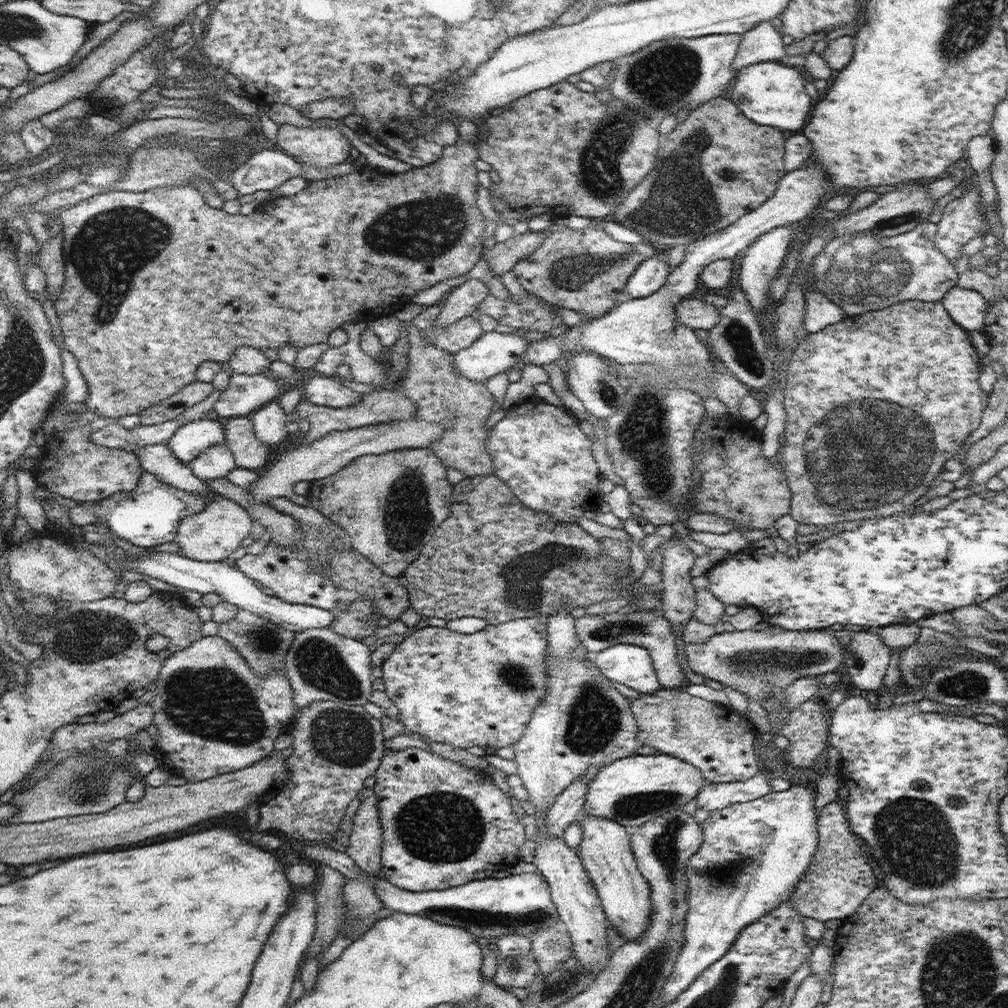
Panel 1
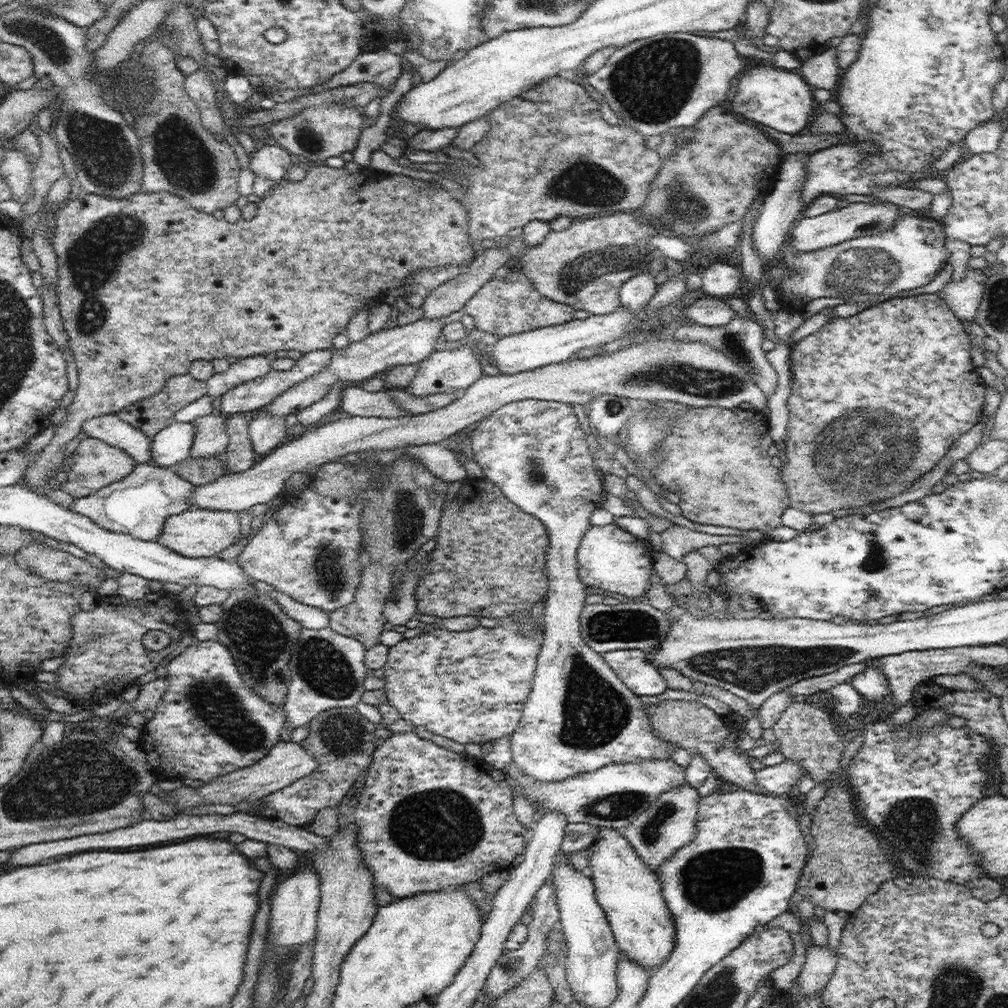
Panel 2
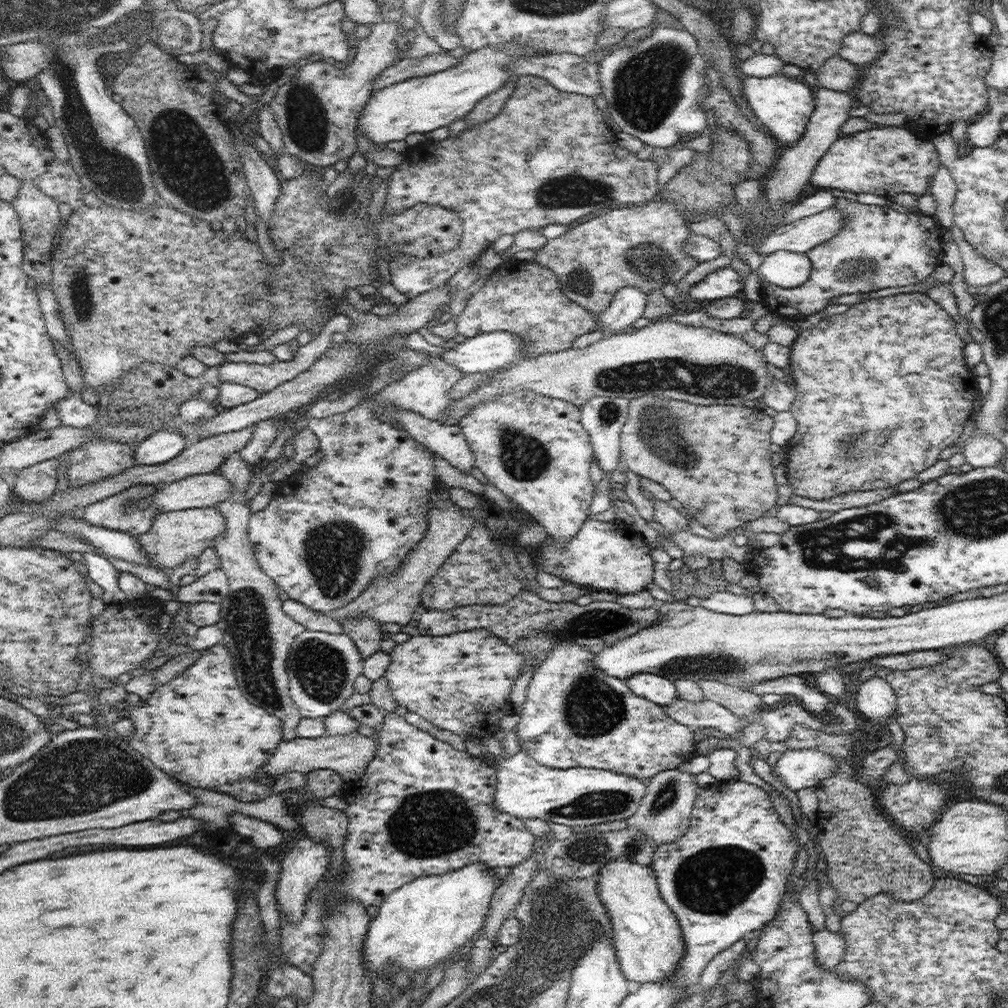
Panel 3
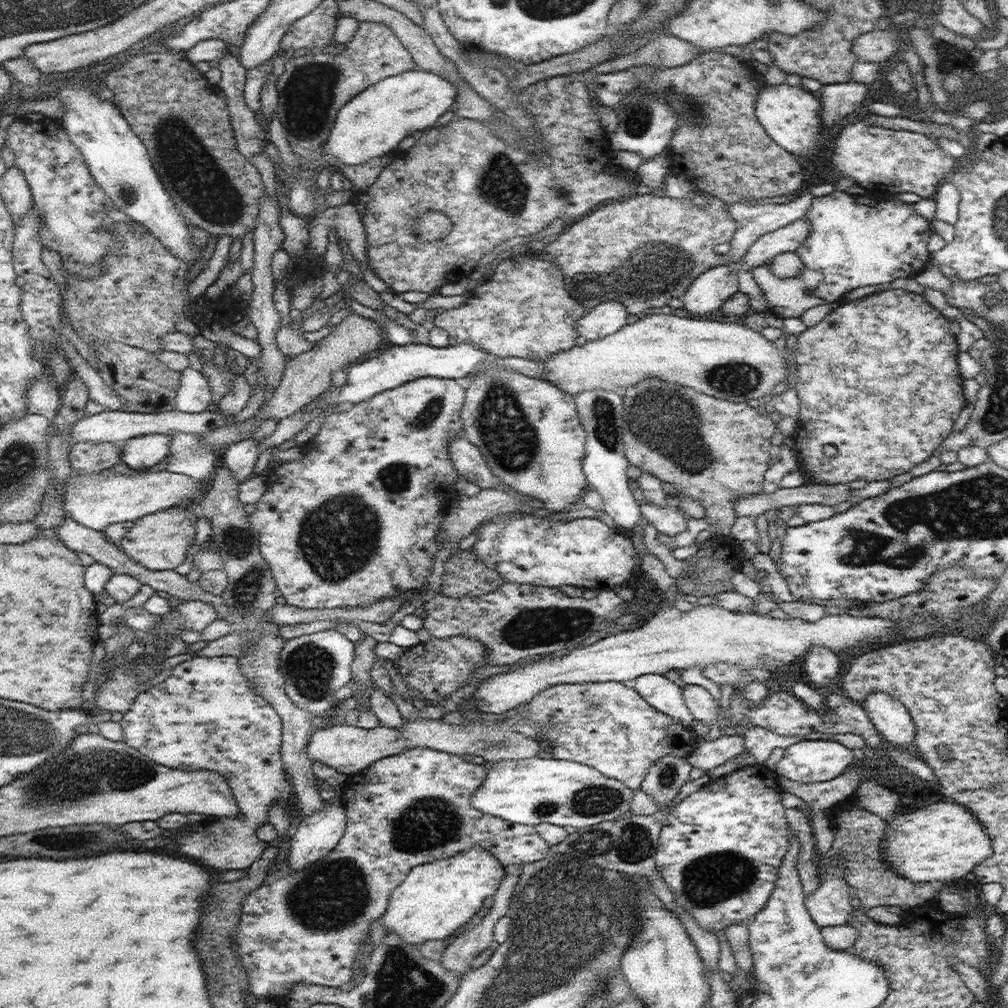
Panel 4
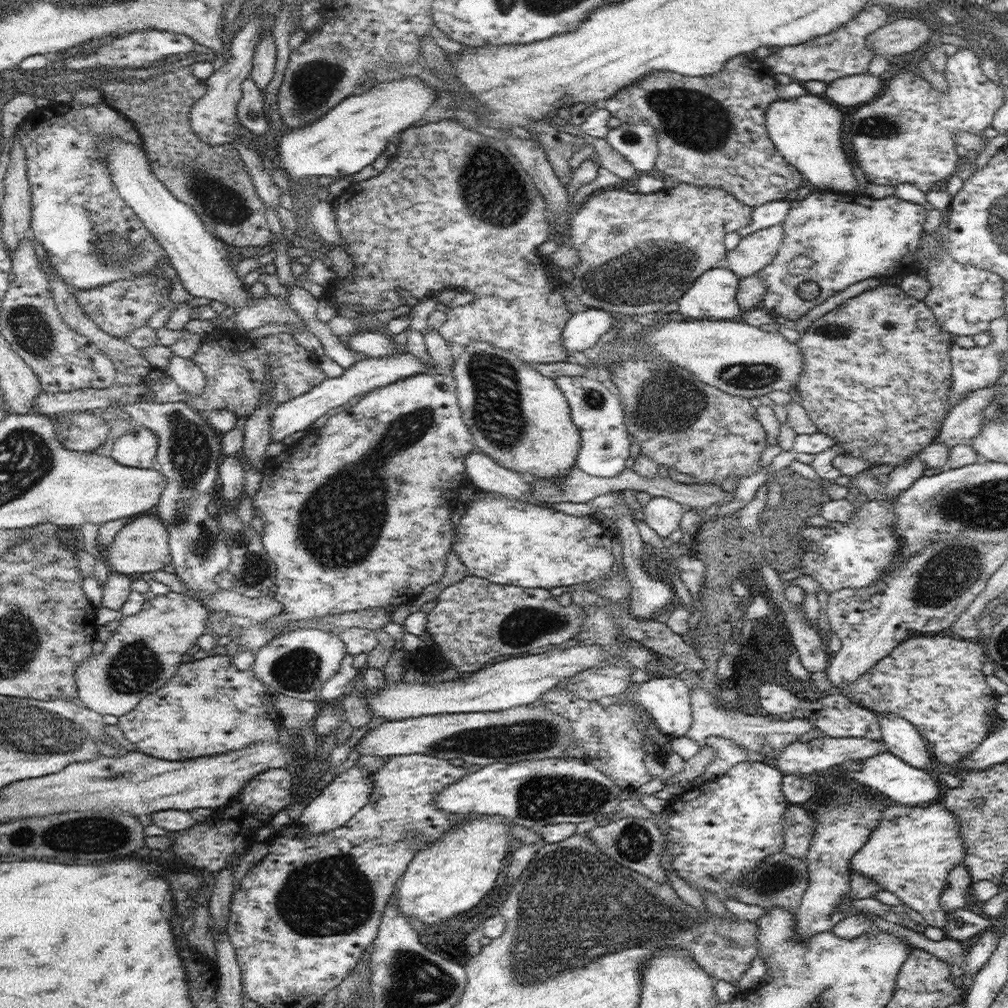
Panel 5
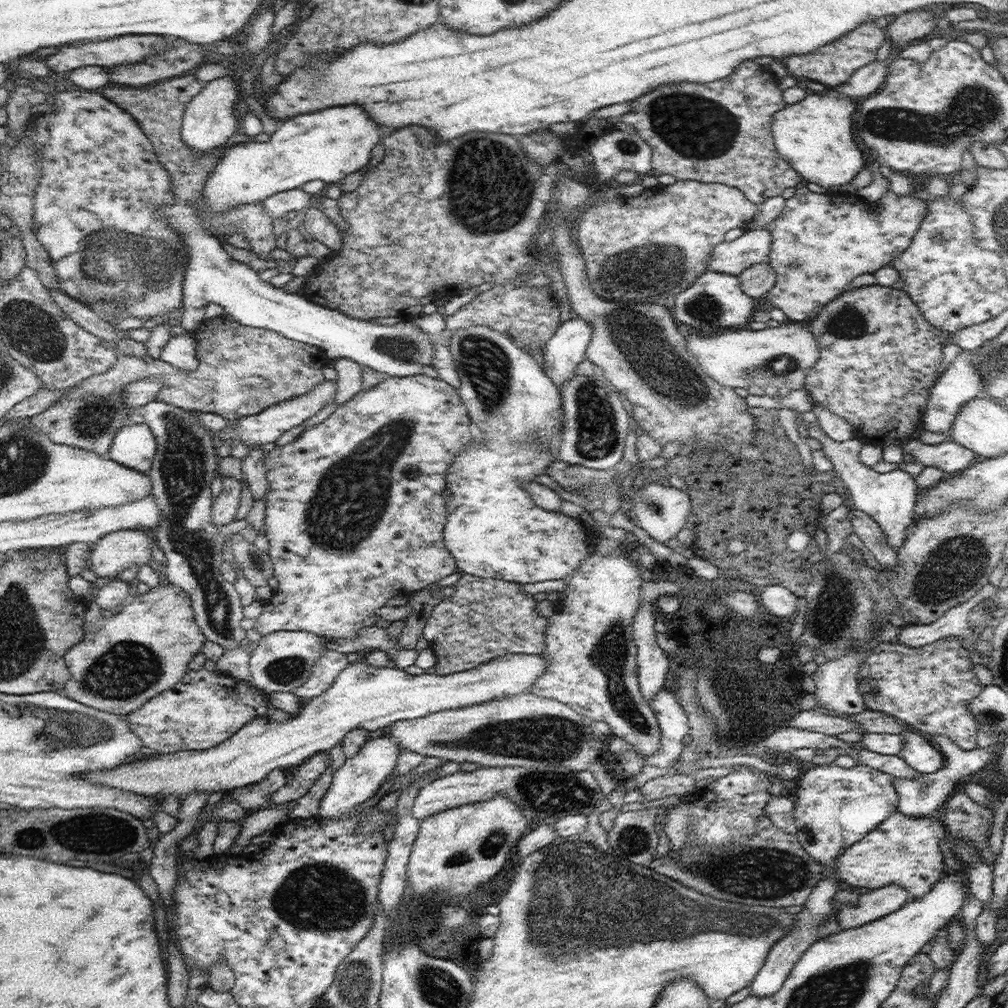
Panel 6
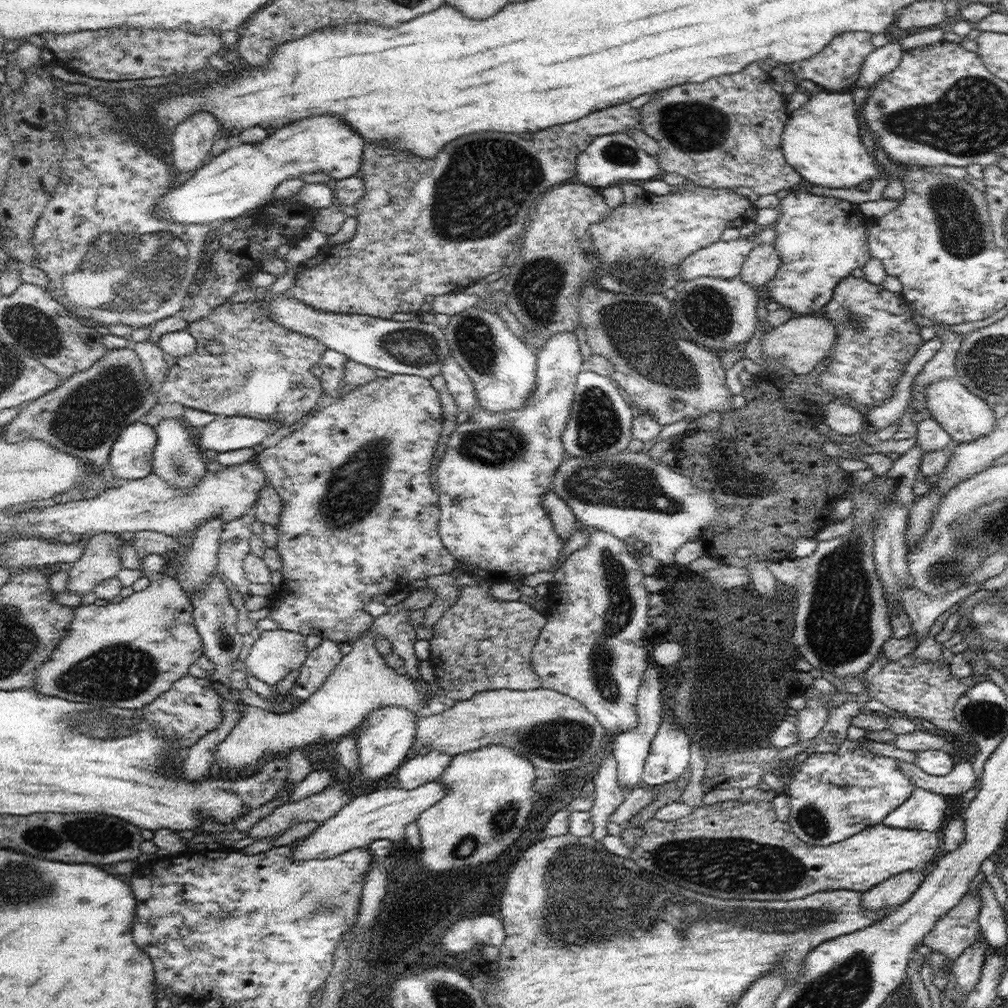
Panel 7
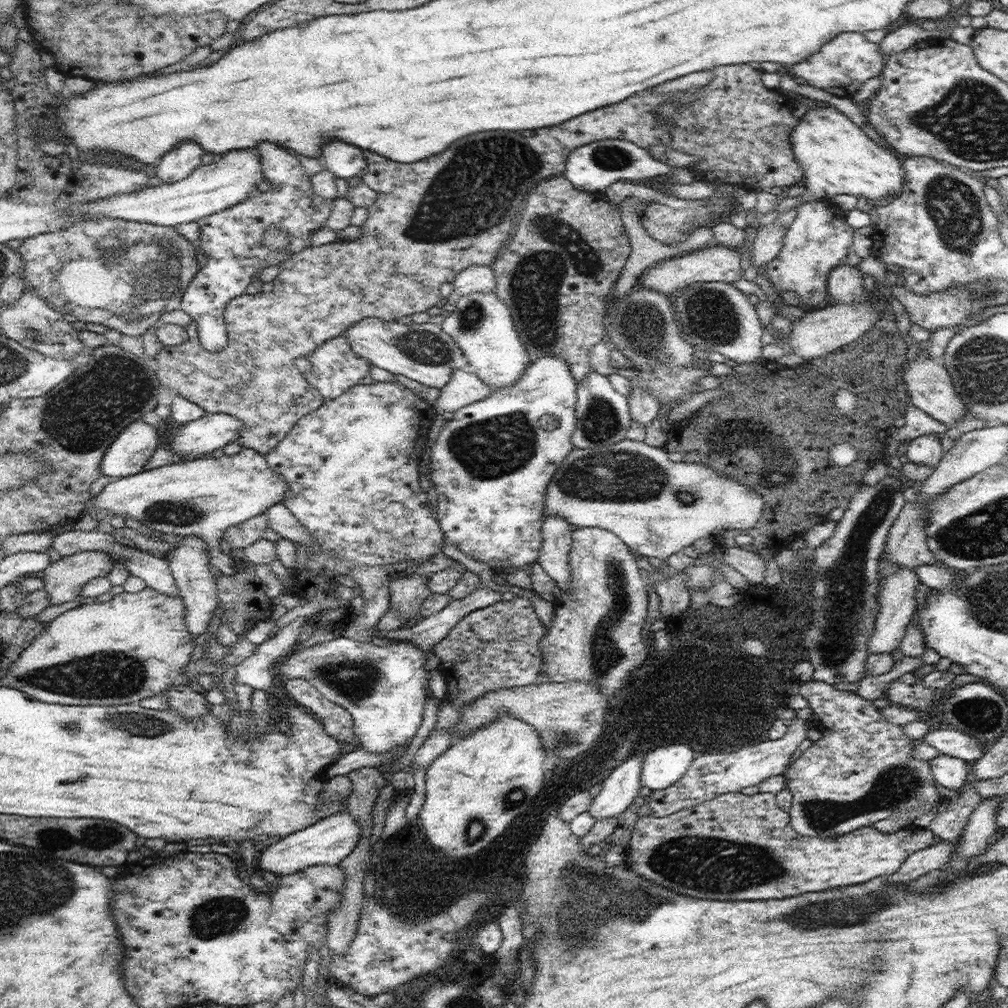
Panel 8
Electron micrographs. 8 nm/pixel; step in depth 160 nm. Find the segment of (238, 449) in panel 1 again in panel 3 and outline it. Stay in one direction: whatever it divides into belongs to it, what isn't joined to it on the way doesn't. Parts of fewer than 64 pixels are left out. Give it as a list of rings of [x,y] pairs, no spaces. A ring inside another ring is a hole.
[[[236,452],[228,456],[218,471],[235,490],[230,491],[226,501],[216,506],[227,523],[226,531],[215,538],[213,546],[219,559],[219,568],[227,574],[229,593],[221,602],[221,619],[215,625],[223,632],[222,643],[230,651],[233,669],[244,698],[283,722],[285,741],[298,737],[296,729],[302,717],[289,693],[286,663],[291,644],[306,628],[284,612],[283,601],[278,597],[278,586],[260,568],[258,559],[254,557],[254,547],[248,532],[252,512],[244,498],[252,476],[251,469]]]

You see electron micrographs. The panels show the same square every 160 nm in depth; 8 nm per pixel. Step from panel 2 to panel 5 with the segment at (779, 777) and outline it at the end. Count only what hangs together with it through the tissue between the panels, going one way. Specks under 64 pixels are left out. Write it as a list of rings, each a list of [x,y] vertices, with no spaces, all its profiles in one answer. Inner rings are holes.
[[[826,735],[821,738],[814,738],[808,742],[794,741],[779,754],[779,757],[774,760],[773,765],[786,775],[812,774],[812,772],[828,770],[832,766],[840,766],[842,762],[848,762],[849,759],[867,759],[876,753],[880,754],[882,751],[887,751],[883,740],[870,740],[869,738],[860,737],[834,738]]]

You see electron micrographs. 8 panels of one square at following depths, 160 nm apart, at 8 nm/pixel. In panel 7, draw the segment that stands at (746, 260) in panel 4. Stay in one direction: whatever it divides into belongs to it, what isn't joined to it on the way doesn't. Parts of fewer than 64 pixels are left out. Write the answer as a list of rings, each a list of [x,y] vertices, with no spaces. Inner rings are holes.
[[[776,226],[761,228],[754,236],[741,236],[738,240],[718,240],[693,252],[683,260],[679,273],[684,281],[700,277],[733,279],[741,274],[741,265],[750,252],[761,242],[773,244],[776,240]]]

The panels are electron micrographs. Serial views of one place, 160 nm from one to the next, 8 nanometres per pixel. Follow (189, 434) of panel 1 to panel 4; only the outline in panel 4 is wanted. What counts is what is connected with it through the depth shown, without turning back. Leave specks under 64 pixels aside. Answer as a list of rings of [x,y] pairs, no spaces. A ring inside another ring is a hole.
[[[150,434],[121,444],[121,461],[136,471],[156,466],[170,455],[170,435]]]

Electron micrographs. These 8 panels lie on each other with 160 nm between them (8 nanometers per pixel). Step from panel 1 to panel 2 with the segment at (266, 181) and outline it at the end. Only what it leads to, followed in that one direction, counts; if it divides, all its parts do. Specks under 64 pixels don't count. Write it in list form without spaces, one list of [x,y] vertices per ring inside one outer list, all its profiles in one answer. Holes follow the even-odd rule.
[[[268,144],[251,154],[249,169],[255,176],[265,176],[276,183],[283,180],[284,174],[289,172],[294,162],[296,161],[292,154],[280,145]]]

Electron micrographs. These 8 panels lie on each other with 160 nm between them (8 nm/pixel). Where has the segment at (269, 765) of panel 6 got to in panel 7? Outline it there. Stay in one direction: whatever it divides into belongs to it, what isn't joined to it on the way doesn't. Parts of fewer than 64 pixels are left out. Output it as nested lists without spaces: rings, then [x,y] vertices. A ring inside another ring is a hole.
[[[371,628],[361,634],[361,638],[353,641],[352,651],[342,657],[333,668],[332,674],[309,700],[302,702],[295,711],[286,709],[277,713],[256,706],[246,705],[241,712],[237,725],[230,734],[216,747],[214,762],[218,766],[240,768],[240,772],[255,769],[261,761],[266,760],[264,754],[286,754],[292,749],[315,745],[324,740],[336,740],[340,736],[352,734],[365,722],[365,718],[380,707],[402,707],[410,713],[419,714],[439,690],[435,681],[428,683],[422,679],[415,681],[386,663],[377,651]]]

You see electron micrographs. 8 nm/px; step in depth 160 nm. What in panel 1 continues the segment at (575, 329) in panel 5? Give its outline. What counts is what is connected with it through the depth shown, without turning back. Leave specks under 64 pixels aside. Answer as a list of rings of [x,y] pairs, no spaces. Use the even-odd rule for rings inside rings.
[[[658,249],[658,254],[646,258],[629,276],[623,295],[632,299],[643,299],[660,290],[666,282],[672,267],[669,267],[666,249]]]

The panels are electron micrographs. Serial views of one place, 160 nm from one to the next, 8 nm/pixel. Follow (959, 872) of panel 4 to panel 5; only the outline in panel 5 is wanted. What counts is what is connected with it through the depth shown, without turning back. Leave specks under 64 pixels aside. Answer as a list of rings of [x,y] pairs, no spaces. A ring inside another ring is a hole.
[[[944,804],[924,808],[890,806],[884,808],[879,825],[864,846],[852,856],[851,870],[854,874],[869,876],[883,890],[896,894],[904,905],[916,910],[929,926],[941,929],[948,939],[947,914],[940,909],[939,896],[947,886],[946,878],[950,871],[962,864],[966,855],[959,820]]]

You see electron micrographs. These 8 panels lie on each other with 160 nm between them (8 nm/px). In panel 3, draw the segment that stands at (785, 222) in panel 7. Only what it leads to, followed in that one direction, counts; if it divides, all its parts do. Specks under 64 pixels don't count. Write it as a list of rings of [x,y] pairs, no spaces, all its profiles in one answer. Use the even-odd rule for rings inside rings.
[[[838,197],[834,207],[839,208],[847,218],[844,222],[844,229],[840,234],[830,240],[818,244],[808,252],[811,262],[811,271],[806,282],[796,288],[782,288],[762,279],[762,304],[768,308],[772,314],[779,316],[782,314],[793,317],[793,319],[805,319],[812,314],[821,312],[830,303],[832,298],[843,294],[858,294],[859,292],[870,292],[882,288],[894,288],[894,286],[908,286],[925,282],[934,273],[936,266],[941,264],[943,256],[943,243],[949,232],[940,226],[932,216],[928,216],[919,211],[898,212],[890,207],[890,203],[884,206],[862,204],[858,201],[850,201],[844,197]],[[850,266],[859,269],[854,274],[850,274]]]

